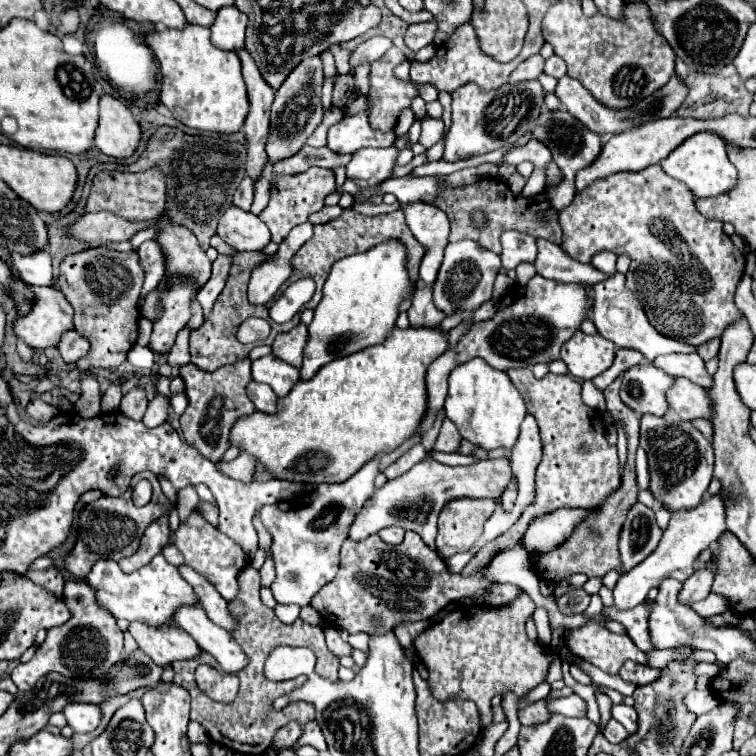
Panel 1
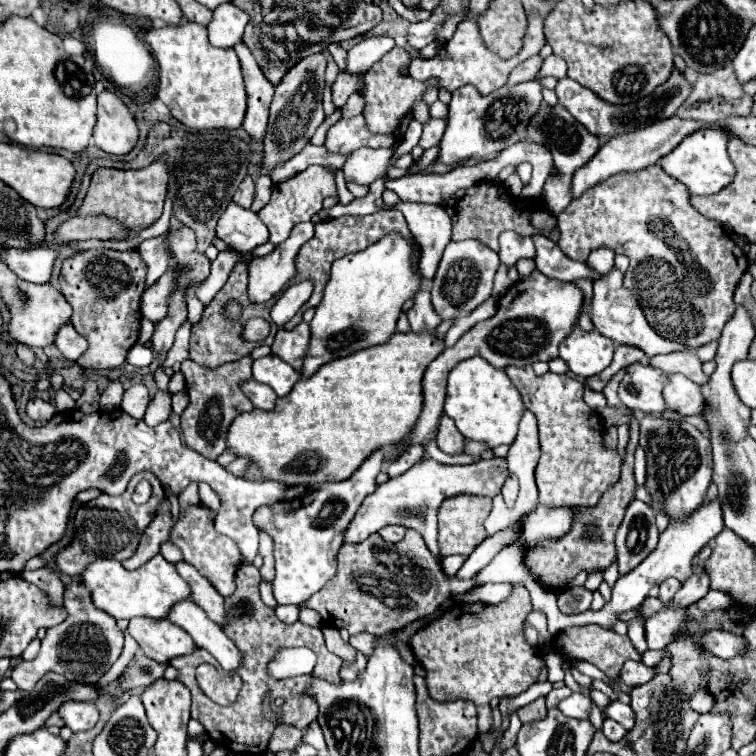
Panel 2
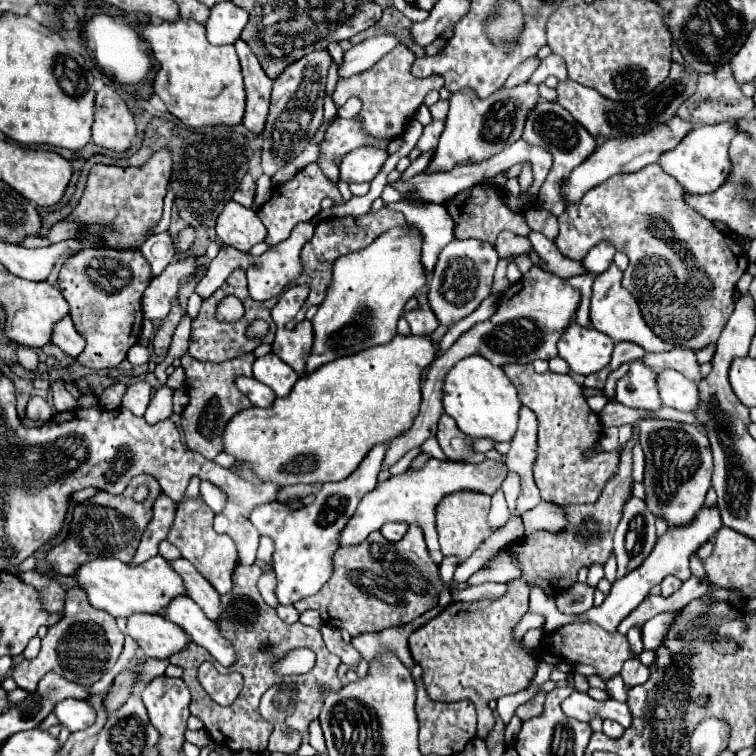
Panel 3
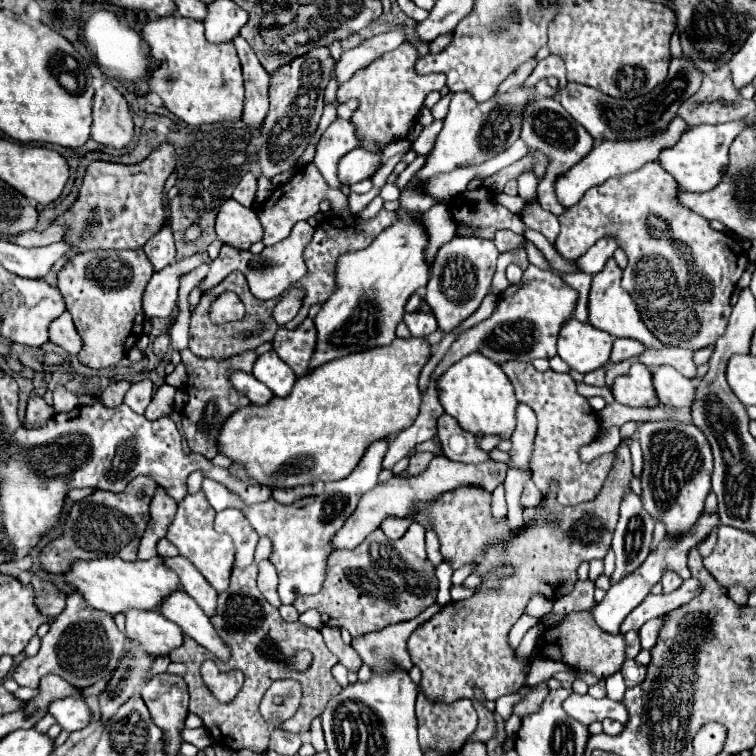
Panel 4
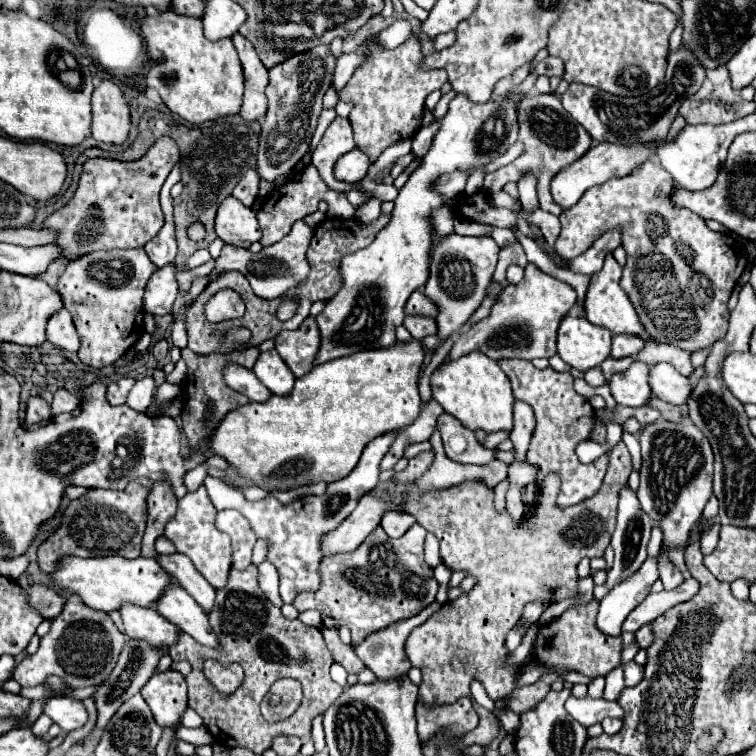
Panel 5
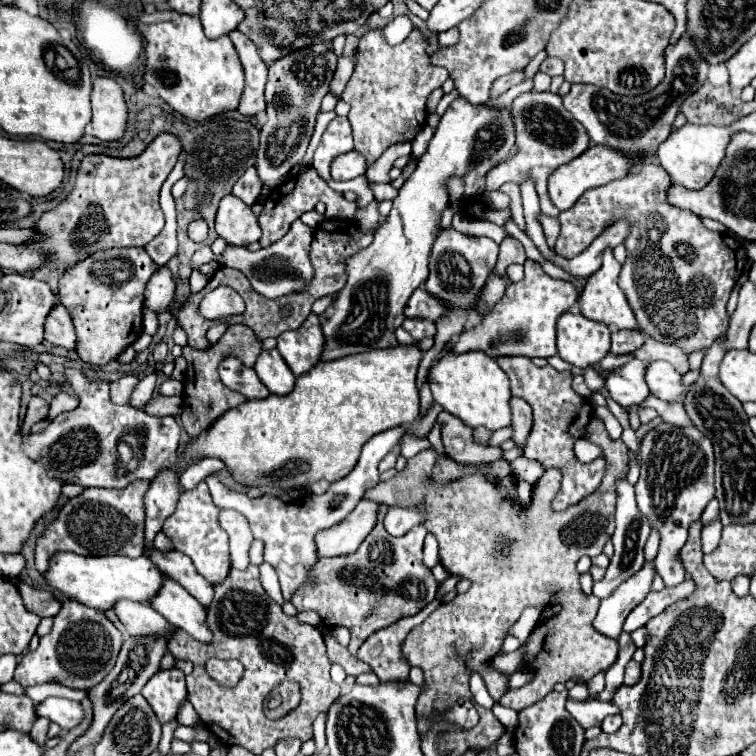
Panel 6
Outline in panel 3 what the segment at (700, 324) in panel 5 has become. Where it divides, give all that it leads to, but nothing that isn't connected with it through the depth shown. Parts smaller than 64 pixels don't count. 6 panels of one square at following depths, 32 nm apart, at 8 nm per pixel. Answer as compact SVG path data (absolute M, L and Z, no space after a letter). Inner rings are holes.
M648 164L646 168L632 174L612 176L598 188L588 190L580 202L568 206L560 214L558 248L564 256L582 260L598 242L612 242L616 250L630 258L630 264L624 272L624 288L636 296L640 312L650 330L664 342L700 350L708 344L714 344L724 330L724 324L728 322L728 316L734 308L732 296L736 282L748 268L748 256L728 234L716 230L710 220L686 206L684 194L684 188L658 164Z

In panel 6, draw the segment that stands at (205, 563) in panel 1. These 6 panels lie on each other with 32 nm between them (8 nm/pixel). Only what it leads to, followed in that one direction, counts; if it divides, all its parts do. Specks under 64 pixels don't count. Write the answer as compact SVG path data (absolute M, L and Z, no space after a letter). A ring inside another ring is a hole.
M202 480L196 488L184 490L178 498L176 512L164 522L162 532L172 540L174 548L192 558L196 570L212 584L222 582L230 570L230 554L228 554L228 534L218 524L218 506L214 504L208 484Z

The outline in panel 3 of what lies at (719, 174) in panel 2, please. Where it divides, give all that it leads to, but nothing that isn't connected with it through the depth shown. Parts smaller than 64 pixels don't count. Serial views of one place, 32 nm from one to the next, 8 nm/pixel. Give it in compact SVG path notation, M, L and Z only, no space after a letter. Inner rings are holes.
M724 122L724 124L714 124L714 126L696 126L692 128L676 148L664 152L664 156L660 156L658 164L664 168L664 172L668 172L670 176L674 176L686 192L690 194L706 194L706 192L714 192L716 188L720 188L720 184L724 184L724 180L730 174L730 160L728 160L728 146L730 140L738 134L738 124L734 122Z

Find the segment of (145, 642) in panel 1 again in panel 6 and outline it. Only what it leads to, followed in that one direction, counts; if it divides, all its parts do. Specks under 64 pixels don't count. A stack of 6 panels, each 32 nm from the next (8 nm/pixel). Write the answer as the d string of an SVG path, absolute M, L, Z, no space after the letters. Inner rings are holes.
M118 600L114 612L130 636L156 636L156 634L160 634L164 638L170 638L174 632L174 626L170 626L148 604L136 604L134 600Z

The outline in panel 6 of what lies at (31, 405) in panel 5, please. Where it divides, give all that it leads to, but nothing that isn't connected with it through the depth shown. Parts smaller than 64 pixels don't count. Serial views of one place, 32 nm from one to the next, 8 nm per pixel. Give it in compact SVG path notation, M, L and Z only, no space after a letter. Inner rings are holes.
M34 396L34 398L30 400L30 404L28 404L24 424L26 424L26 426L32 426L32 424L44 420L46 414L48 414L48 402L42 400L42 398L38 398L38 396Z

